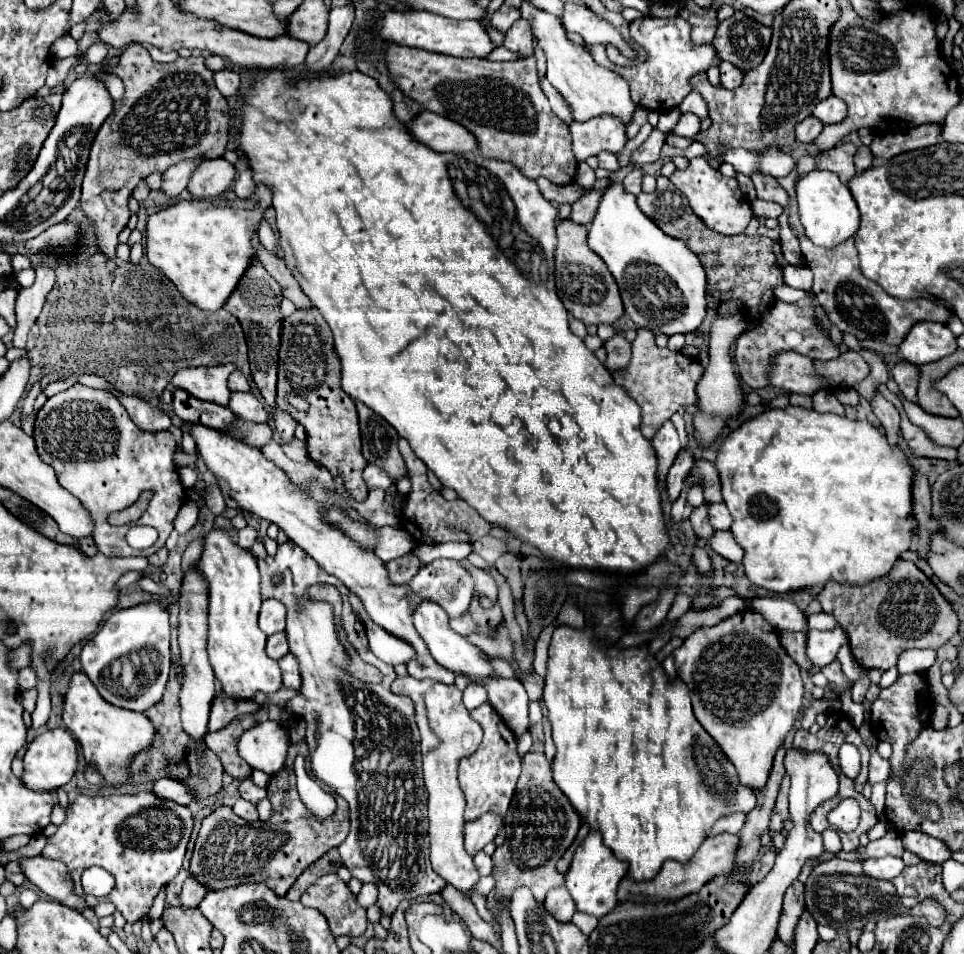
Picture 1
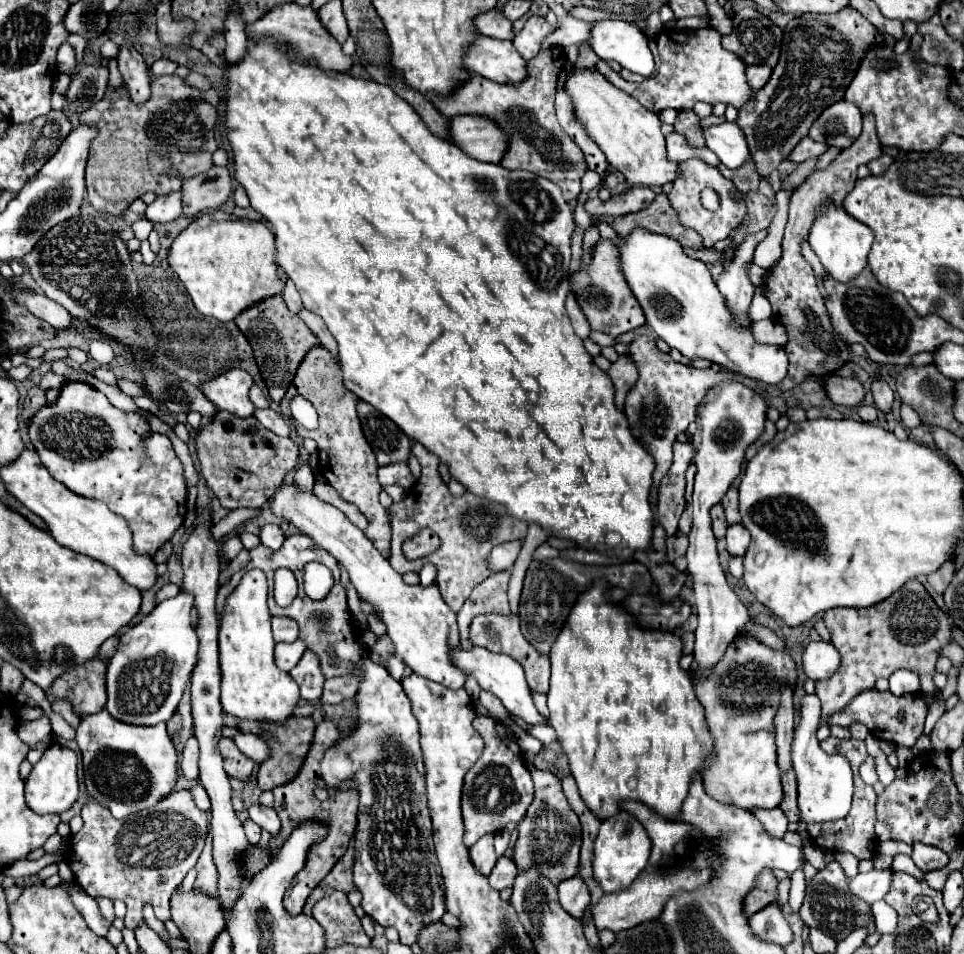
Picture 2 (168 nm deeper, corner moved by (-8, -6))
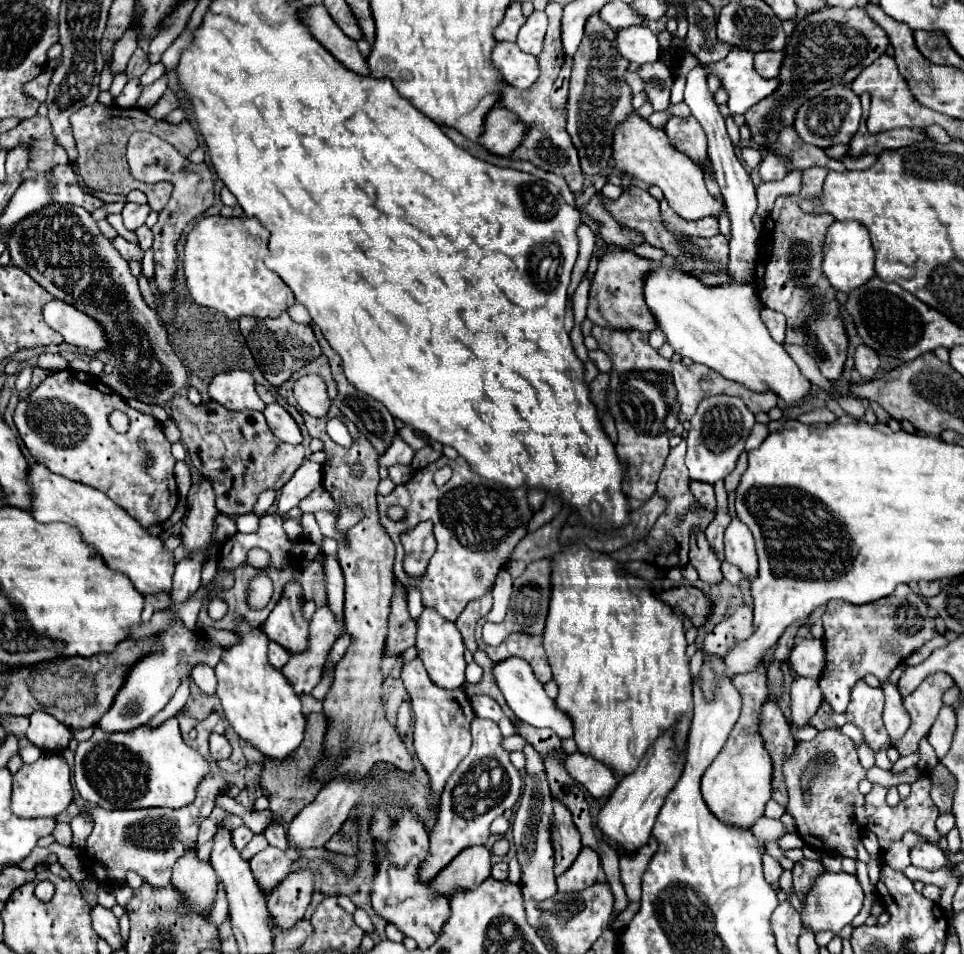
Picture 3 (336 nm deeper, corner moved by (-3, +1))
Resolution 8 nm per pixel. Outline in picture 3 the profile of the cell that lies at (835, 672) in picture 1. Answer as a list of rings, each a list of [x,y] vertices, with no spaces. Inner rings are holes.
[[[902,583],[896,591],[884,599],[866,605],[852,605],[846,601],[830,601],[826,605],[824,621],[824,647],[826,647],[826,667],[818,679],[822,699],[838,713],[848,705],[848,693],[858,679],[866,675],[876,675],[886,693],[884,707],[884,725],[890,735],[892,745],[900,741],[910,726],[910,715],[904,708],[896,684],[890,683],[888,677],[898,663],[910,657],[926,641],[930,641],[938,631],[930,607],[922,595],[914,593],[910,585]],[[896,693],[896,695],[894,695]]]

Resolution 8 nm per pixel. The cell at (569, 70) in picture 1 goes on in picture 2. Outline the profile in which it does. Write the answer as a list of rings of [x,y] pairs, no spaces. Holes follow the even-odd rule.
[[[575,70],[565,84],[565,90],[569,92],[573,106],[575,106],[575,116],[583,124],[587,136],[603,150],[607,162],[625,176],[625,180],[631,186],[663,186],[667,182],[675,182],[679,164],[671,162],[665,154],[665,136],[661,132],[661,122],[655,112],[645,110],[639,102],[635,102],[629,94],[623,90],[615,88],[611,82],[605,82],[605,78],[597,70]]]

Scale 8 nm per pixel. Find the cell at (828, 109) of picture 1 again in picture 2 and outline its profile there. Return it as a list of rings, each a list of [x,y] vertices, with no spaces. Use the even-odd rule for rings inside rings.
[[[839,100],[825,108],[821,116],[813,122],[809,138],[815,142],[825,142],[839,150],[849,148],[861,134],[861,110],[847,100]]]

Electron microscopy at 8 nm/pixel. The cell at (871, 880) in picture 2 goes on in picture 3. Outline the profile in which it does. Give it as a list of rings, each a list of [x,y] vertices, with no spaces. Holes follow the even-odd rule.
[[[824,873],[820,879],[816,879],[816,887],[812,887],[810,897],[806,899],[806,907],[802,909],[802,923],[808,925],[812,931],[830,929],[836,935],[842,931],[844,925],[848,925],[854,915],[862,909],[864,903],[864,891],[856,875],[850,873]]]

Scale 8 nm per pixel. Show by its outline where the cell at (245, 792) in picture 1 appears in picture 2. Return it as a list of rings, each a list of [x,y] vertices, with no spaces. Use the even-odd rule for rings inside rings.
[[[255,804],[255,806],[249,808],[249,816],[251,816],[251,820],[253,820],[255,824],[259,824],[259,826],[261,826],[263,830],[267,830],[269,834],[273,834],[273,836],[279,834],[281,822],[279,822],[279,816],[277,816],[277,812],[275,812],[273,808],[263,808],[263,806]]]

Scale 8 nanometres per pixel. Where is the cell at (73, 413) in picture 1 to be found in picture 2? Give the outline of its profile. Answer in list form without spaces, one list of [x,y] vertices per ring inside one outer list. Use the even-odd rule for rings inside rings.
[[[67,380],[59,398],[37,410],[29,422],[31,444],[49,474],[75,494],[103,500],[109,510],[127,518],[135,552],[153,556],[185,520],[187,486],[171,440],[149,432],[143,416],[117,410],[105,394],[73,380]],[[145,434],[149,438],[141,442]]]

